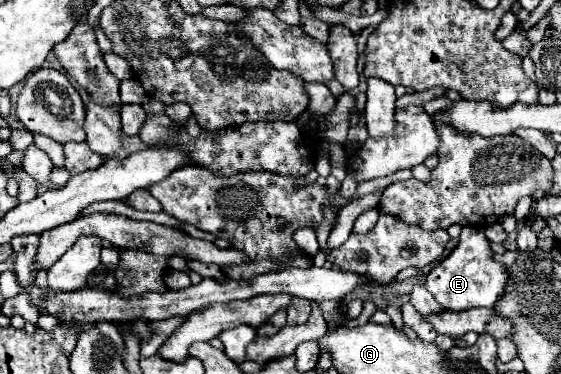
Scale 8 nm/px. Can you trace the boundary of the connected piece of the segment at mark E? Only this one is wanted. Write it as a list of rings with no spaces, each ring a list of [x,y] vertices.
[[[464,227],[456,249],[428,273],[424,285],[444,309],[472,309],[482,305],[494,307],[496,301],[504,295],[506,283],[508,275],[504,265],[492,259],[490,241],[486,239],[484,231]]]

